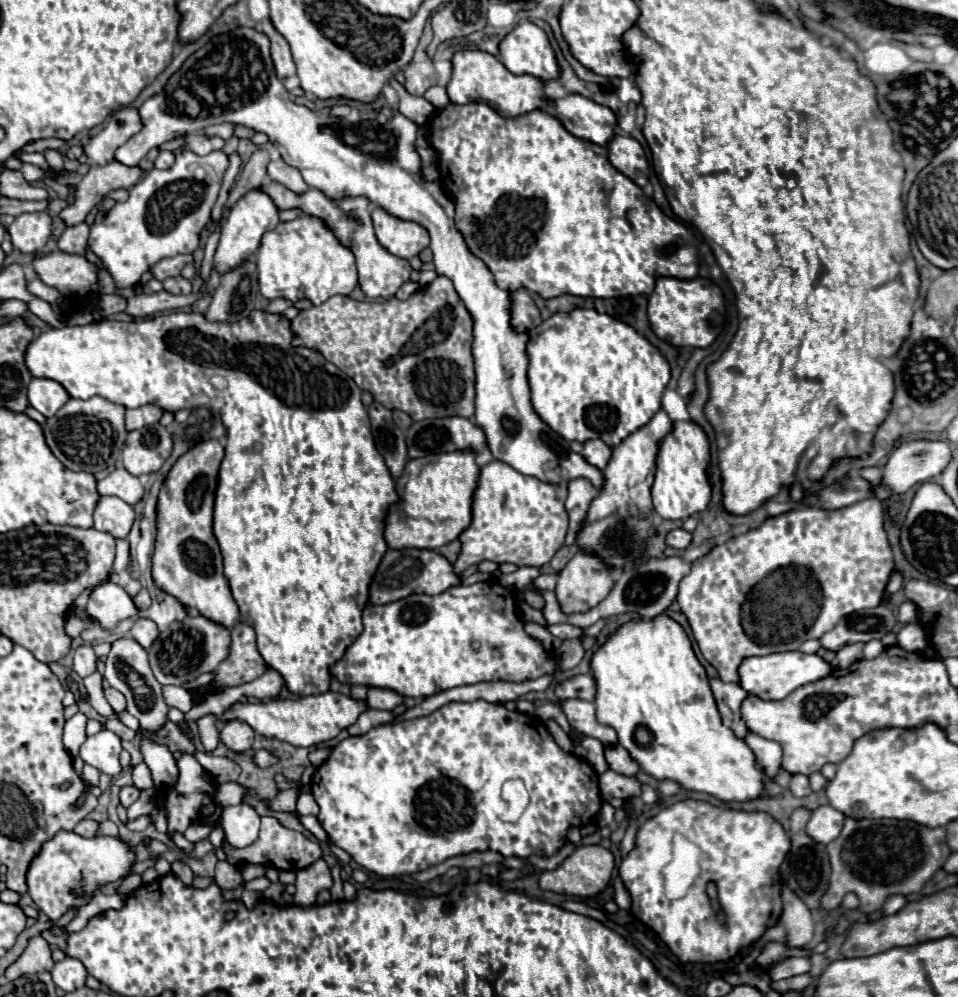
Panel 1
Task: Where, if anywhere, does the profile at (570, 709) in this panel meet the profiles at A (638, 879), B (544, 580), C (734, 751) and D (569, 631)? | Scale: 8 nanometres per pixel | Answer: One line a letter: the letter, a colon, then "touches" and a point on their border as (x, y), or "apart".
A: apart
B: apart
C: touches (604, 723)
D: apart

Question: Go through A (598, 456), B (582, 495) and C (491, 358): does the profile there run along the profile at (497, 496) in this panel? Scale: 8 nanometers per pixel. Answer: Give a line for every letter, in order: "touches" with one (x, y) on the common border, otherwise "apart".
A: apart
B: touches (567, 514)
C: touches (528, 475)

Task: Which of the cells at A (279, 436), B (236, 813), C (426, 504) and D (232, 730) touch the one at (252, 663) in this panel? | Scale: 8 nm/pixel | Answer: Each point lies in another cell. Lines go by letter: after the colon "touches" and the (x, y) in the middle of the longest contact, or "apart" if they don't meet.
A: touches (256, 645)
B: apart
C: apart
D: apart

